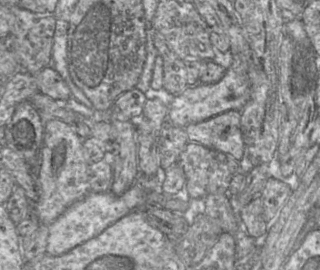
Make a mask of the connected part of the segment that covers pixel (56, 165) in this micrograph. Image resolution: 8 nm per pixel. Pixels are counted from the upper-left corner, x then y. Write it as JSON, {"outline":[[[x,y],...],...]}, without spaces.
{"outline":[[[45,119],[38,172],[40,197],[33,204],[34,213],[40,223],[50,225],[68,207],[90,193],[89,166],[90,164],[85,158],[83,139],[79,137],[75,130],[60,119]]]}

